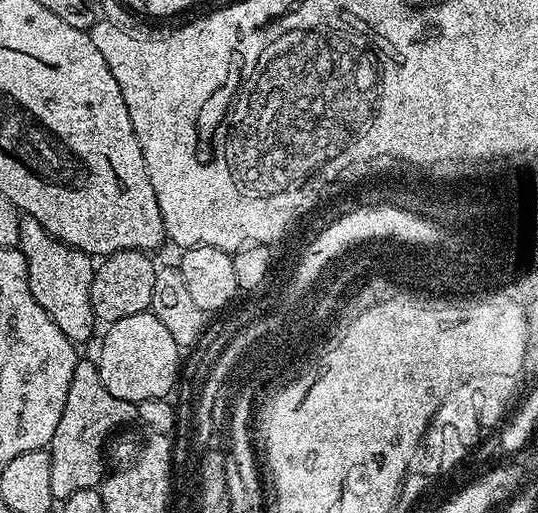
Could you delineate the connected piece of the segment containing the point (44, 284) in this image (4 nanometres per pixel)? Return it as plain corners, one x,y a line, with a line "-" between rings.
21,214
20,245
18,250
26,257
26,273
34,301
46,309
50,321
70,337
70,341
83,345
98,328
94,305
90,301
92,278
96,275
93,256
82,253
58,241
34,217

